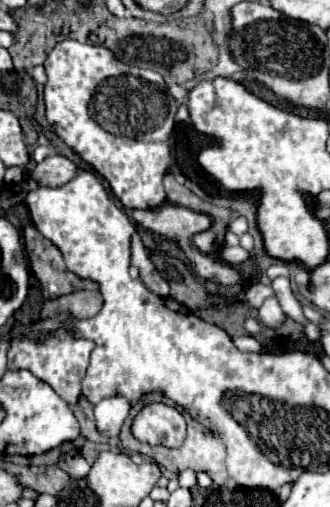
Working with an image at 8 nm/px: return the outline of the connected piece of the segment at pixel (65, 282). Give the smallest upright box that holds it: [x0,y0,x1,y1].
[24,227,98,299]

